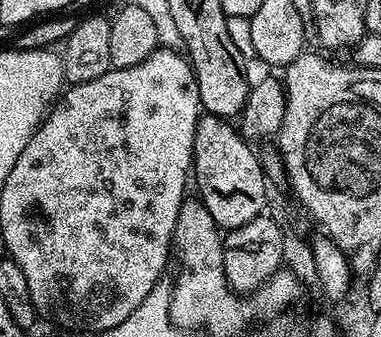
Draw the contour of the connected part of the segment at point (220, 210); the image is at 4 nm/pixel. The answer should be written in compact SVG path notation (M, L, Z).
M205 113L198 120L194 132L194 152L192 153L191 173L194 175L194 190L198 193L199 201L203 202L206 212L220 227L227 232L234 228L242 228L242 224L250 224L260 214L265 213L264 205L268 202L269 183L264 177L264 169L260 166L257 151L251 150L249 139L240 133L231 121L216 117L215 114Z

